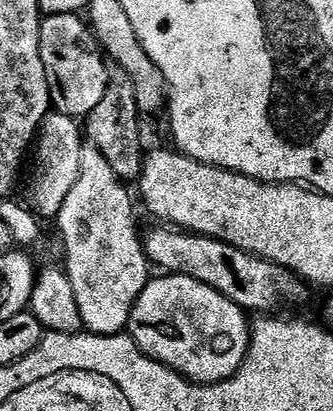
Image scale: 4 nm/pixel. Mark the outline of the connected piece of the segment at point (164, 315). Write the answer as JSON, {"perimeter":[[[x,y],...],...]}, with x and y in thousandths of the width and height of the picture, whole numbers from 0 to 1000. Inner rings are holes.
{"perimeter":[[[514,667],[471,674],[447,679],[399,735],[381,815],[432,864],[583,934],[661,934],[688,925],[745,856],[751,783],[733,752],[583,676]]]}

